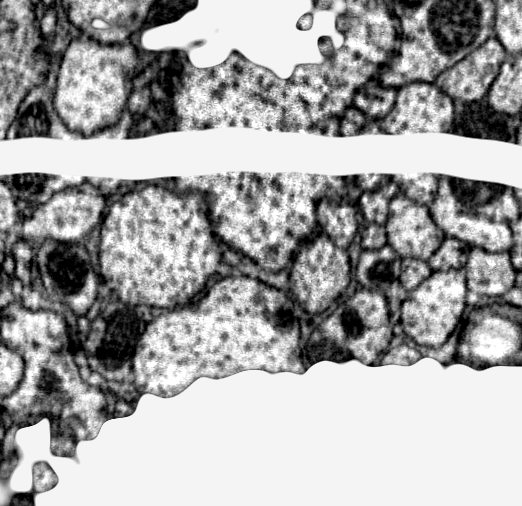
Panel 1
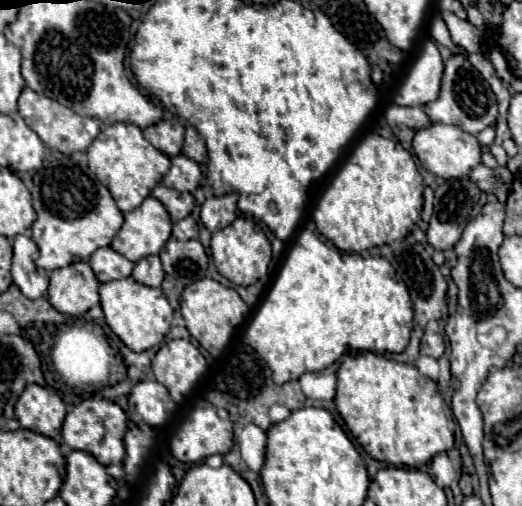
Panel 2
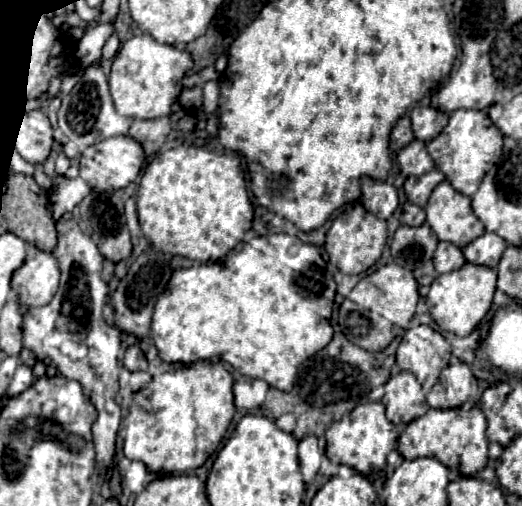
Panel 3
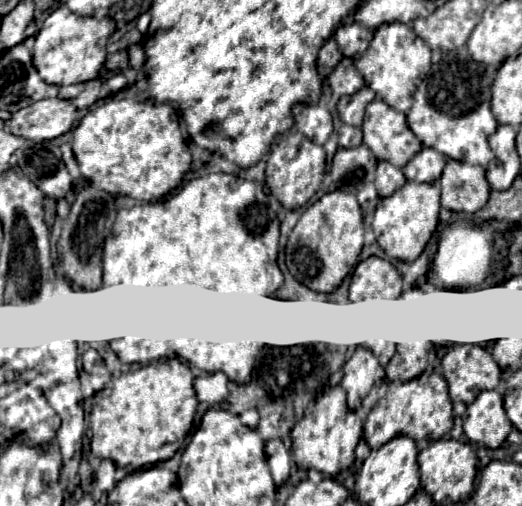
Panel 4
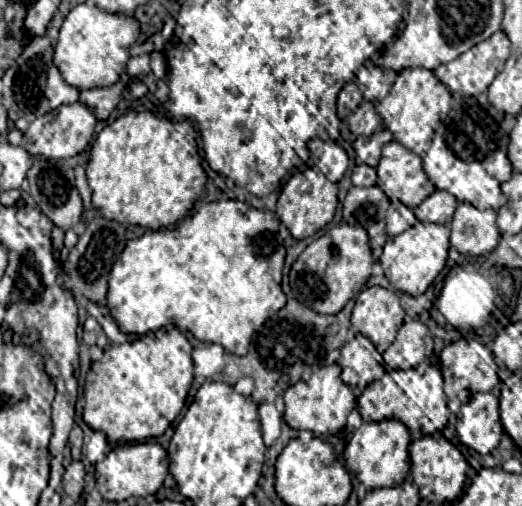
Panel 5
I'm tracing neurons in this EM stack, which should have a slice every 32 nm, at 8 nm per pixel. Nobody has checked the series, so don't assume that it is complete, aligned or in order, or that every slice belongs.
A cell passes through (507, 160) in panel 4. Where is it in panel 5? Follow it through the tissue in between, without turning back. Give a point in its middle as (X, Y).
(511, 218)

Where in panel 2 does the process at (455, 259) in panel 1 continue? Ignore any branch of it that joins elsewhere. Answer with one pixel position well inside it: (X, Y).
(107, 265)

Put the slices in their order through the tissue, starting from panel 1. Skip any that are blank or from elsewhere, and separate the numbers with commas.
1, 5, 4, 3, 2

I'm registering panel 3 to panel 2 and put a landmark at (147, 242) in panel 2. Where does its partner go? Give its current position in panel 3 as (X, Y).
(448, 227)

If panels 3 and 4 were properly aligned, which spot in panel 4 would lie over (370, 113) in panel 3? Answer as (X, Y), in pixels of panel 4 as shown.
(295, 40)

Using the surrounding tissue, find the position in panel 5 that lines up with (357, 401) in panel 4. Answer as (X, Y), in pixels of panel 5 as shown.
(352, 377)

